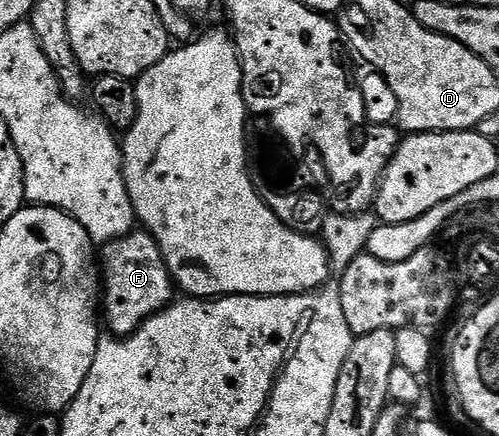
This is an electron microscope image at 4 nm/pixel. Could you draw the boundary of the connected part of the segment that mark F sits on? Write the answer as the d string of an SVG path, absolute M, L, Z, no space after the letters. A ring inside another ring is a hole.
M135 229L130 234L116 241L105 244L100 251L100 307L104 312L104 323L110 326L109 334L114 337L125 337L134 334L146 319L152 318L157 311L163 311L176 299L174 280L166 267L158 243L145 229Z

